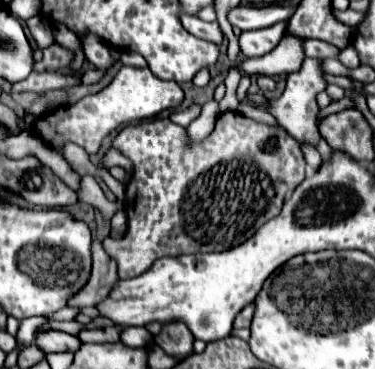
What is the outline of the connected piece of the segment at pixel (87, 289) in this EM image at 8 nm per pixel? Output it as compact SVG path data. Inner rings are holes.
M94 240L92 244L92 276L88 278L88 284L82 288L82 292L76 292L72 300L68 300L68 306L96 306L102 302L108 292L118 282L116 274L116 262L104 252L102 242Z

